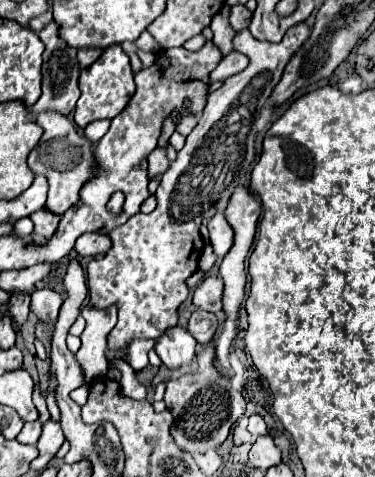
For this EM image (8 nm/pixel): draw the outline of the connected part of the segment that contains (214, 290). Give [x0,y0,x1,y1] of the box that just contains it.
[193,276,223,314]

